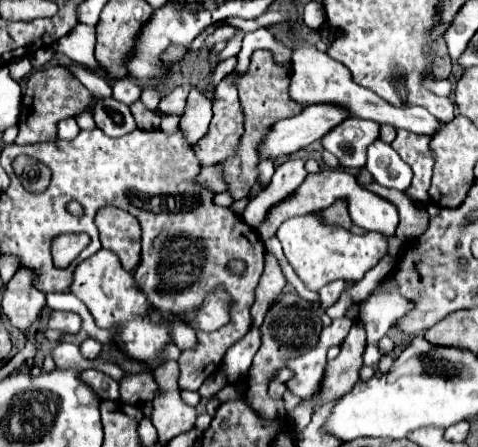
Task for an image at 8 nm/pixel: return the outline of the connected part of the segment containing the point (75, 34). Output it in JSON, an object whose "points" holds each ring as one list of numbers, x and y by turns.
{"points":[[79,23,71,33,67,33,67,37,61,37,59,41,55,41,55,45,51,45,51,49,67,55,71,61,75,61,79,65,101,71,101,67,99,67,99,63,95,61,95,55,93,55,95,27]]}

